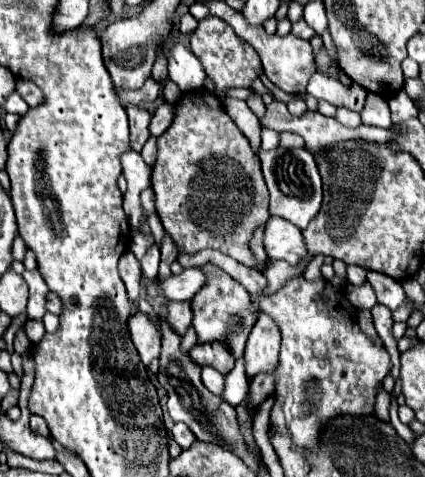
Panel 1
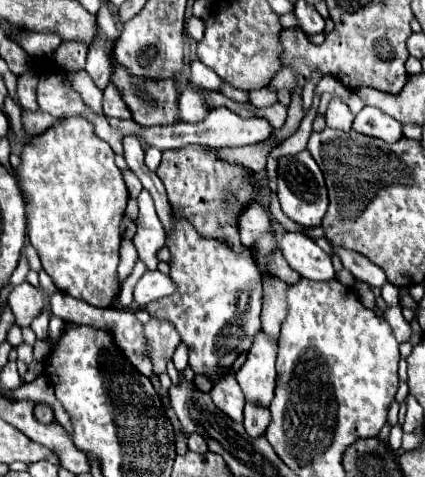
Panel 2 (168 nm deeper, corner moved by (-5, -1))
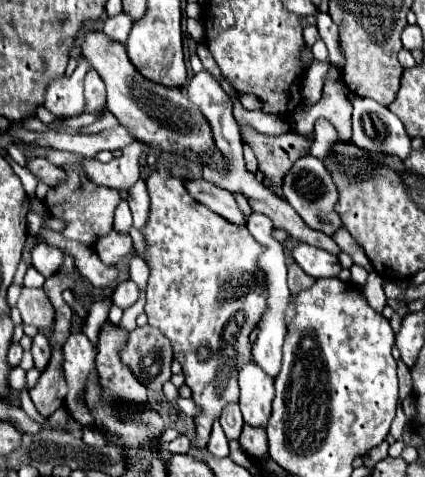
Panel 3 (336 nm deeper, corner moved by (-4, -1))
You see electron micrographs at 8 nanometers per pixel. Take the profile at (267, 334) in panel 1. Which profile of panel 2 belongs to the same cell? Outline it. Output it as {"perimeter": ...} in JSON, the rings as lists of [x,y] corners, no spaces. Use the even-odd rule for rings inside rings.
{"perimeter":[[[262,331],[254,337],[254,345],[248,353],[246,363],[236,371],[236,381],[242,387],[246,401],[260,407],[268,407],[274,393],[276,381],[276,353],[278,345]]]}

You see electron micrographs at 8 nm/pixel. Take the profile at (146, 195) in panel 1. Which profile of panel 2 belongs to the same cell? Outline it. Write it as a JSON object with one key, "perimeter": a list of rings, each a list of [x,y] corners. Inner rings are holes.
{"perimeter":[[[142,189],[140,195],[138,195],[138,207],[140,207],[140,213],[138,213],[138,219],[136,219],[138,231],[132,239],[132,243],[138,251],[140,261],[144,261],[150,271],[154,271],[158,267],[156,251],[160,247],[164,247],[166,233],[164,233],[164,227],[160,225],[160,219],[156,215],[154,201],[152,201],[152,197],[146,189]]]}

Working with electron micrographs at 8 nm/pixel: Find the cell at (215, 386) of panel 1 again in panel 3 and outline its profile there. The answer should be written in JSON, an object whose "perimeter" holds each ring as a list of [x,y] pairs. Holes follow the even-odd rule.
{"perimeter":[[[225,403],[219,421],[221,421],[221,427],[223,427],[227,439],[239,439],[245,421],[241,417],[241,409],[237,403]]]}

